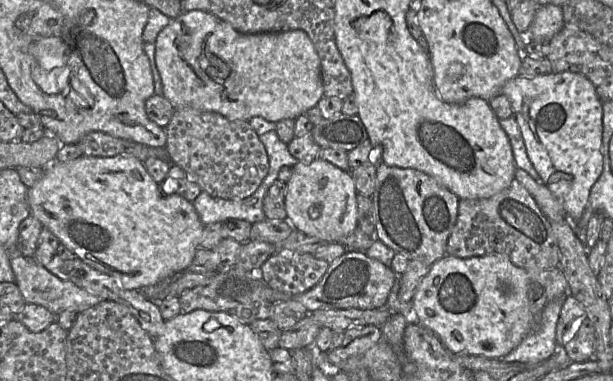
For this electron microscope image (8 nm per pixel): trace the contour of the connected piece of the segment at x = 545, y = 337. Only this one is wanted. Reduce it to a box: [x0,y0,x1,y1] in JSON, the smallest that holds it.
[501,297,566,364]

